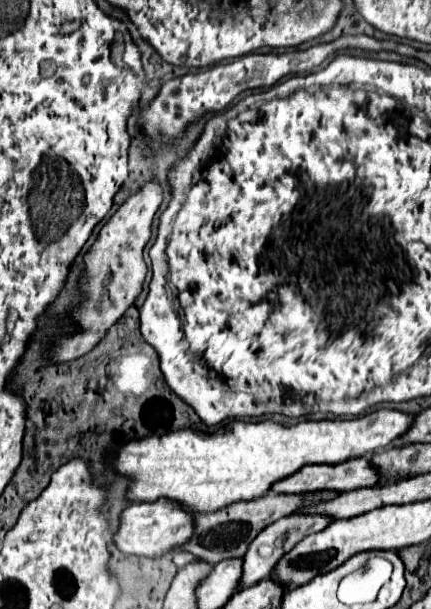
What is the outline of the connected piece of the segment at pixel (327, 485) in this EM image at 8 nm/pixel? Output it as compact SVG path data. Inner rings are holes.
M363 457L349 459L349 463L339 463L337 467L303 467L291 475L291 479L283 479L275 483L275 493L313 493L313 491L353 491L361 487L377 487L379 471Z

